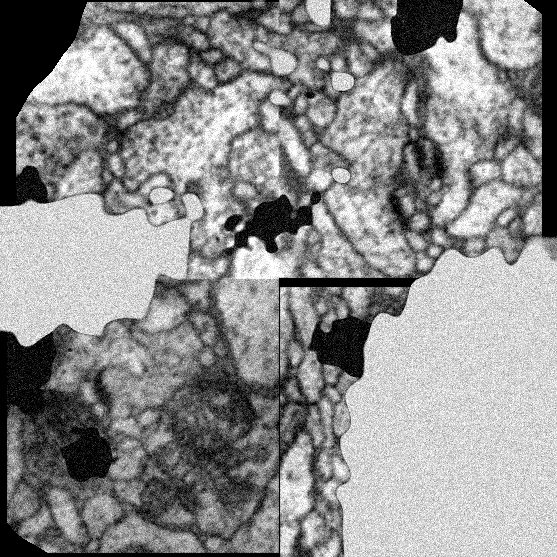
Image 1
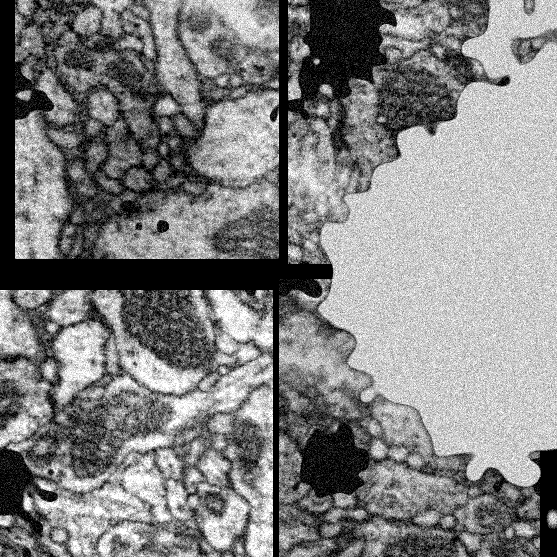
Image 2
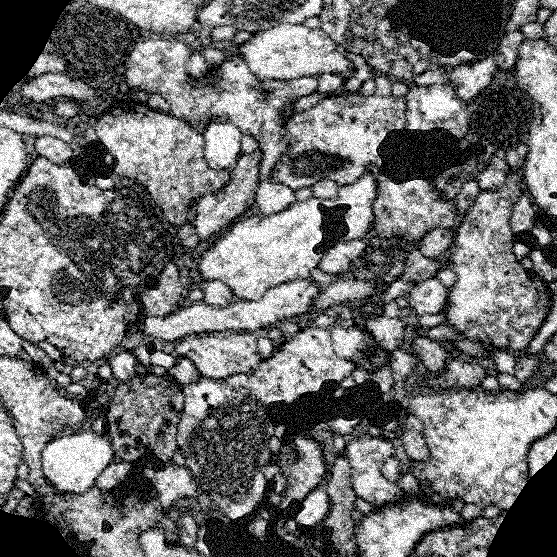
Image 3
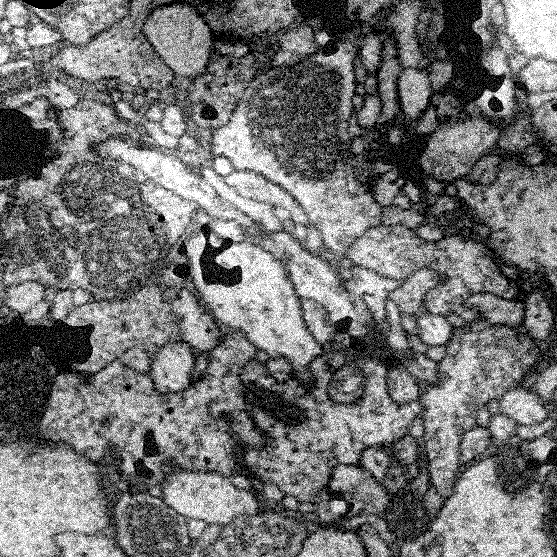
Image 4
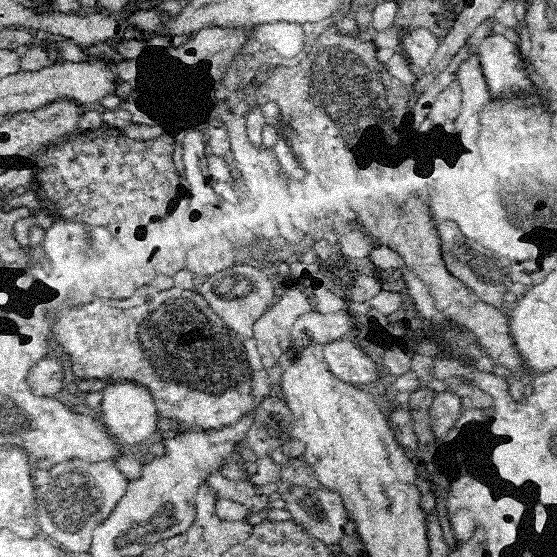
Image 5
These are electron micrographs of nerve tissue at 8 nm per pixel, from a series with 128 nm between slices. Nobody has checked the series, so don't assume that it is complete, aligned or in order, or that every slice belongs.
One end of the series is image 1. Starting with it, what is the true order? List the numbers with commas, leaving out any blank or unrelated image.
1, 4, 3, 5, 2

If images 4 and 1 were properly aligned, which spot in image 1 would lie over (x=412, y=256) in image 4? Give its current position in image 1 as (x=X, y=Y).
(x=361, y=182)

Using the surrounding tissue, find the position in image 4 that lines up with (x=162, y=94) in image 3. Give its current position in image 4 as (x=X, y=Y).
(x=92, y=394)

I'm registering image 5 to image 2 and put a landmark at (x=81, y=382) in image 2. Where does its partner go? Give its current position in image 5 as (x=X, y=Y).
(x=136, y=441)

